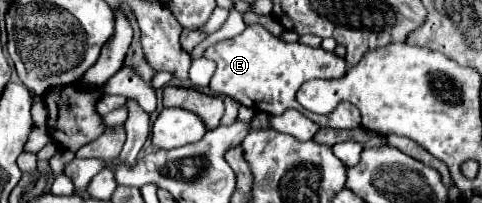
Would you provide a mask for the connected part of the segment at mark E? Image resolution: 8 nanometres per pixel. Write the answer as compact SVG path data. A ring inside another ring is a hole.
M251 25L241 35L223 39L209 46L203 56L215 61L217 65L215 75L209 81L209 89L217 95L227 95L253 111L263 111L271 115L281 115L287 109L297 109L321 127L331 127L331 129L361 127L359 109L351 103L341 103L331 113L331 119L329 119L329 115L315 115L305 111L295 99L295 93L299 91L299 87L309 79L339 79L345 75L347 63L335 53L313 49L301 43L283 43L279 41L279 37L271 35L261 25Z

